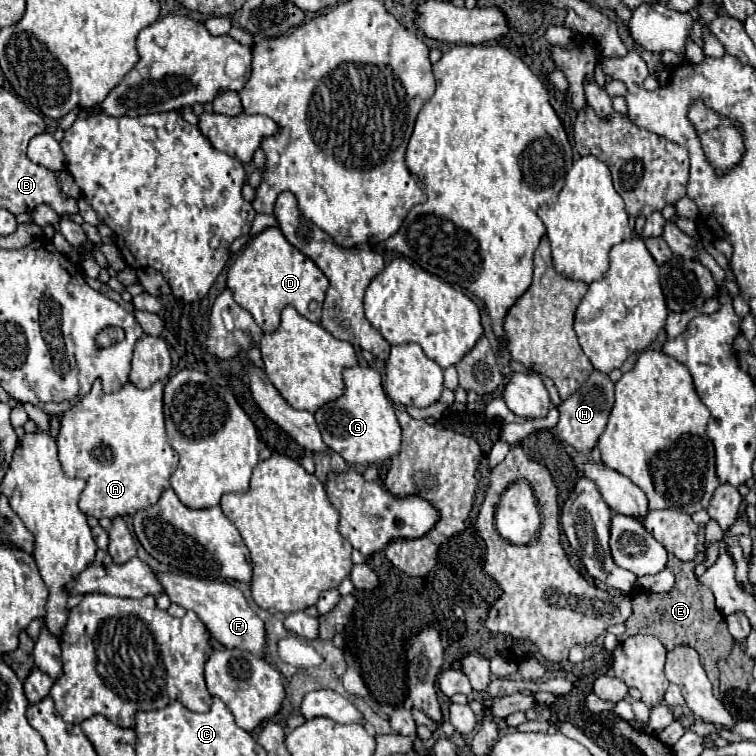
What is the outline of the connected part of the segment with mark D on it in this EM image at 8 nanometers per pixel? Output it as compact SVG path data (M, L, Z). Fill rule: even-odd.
M269 227L253 237L239 253L227 273L227 287L235 301L253 315L261 331L273 333L279 327L279 315L287 305L293 305L303 317L309 317L309 321L319 323L329 281L309 257L285 239L279 227Z

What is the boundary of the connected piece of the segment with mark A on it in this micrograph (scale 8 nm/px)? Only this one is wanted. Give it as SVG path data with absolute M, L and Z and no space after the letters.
M95 381L91 393L75 403L61 417L61 431L57 437L59 461L67 477L79 477L87 485L79 499L79 509L85 515L93 515L97 519L115 519L125 515L135 515L151 505L155 505L165 489L169 489L169 477L179 463L179 455L171 449L165 435L165 419L163 419L163 383L155 383L149 389L137 389L131 383L125 383L117 393L105 393L101 383Z

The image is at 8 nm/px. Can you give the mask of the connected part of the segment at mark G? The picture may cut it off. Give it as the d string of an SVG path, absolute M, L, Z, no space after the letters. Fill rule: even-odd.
M357 365L345 369L343 379L345 395L315 413L323 441L349 465L377 465L393 459L401 449L401 427L395 417L395 407L383 389L381 373Z

